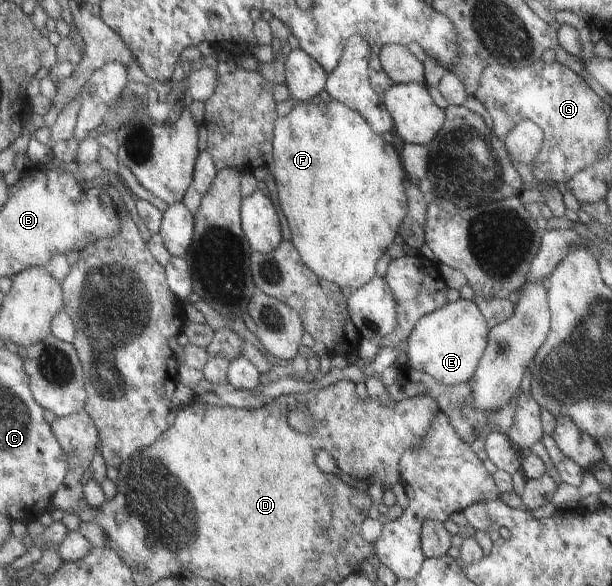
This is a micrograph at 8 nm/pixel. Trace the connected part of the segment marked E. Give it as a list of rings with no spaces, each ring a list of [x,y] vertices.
[[[459,297],[423,316],[407,336],[407,363],[415,371],[431,375],[448,386],[462,384],[473,377],[485,353],[490,327],[471,299]]]

